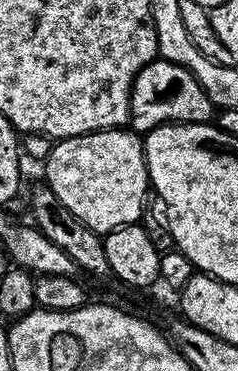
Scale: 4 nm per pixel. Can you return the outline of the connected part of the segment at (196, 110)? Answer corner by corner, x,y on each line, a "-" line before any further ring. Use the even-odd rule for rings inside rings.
157,59
151,61
132,84
132,116
130,125
137,134
143,135
156,129
159,125
169,123
191,123
202,125
211,122
214,106
206,90
200,85
195,75
186,67
173,61

